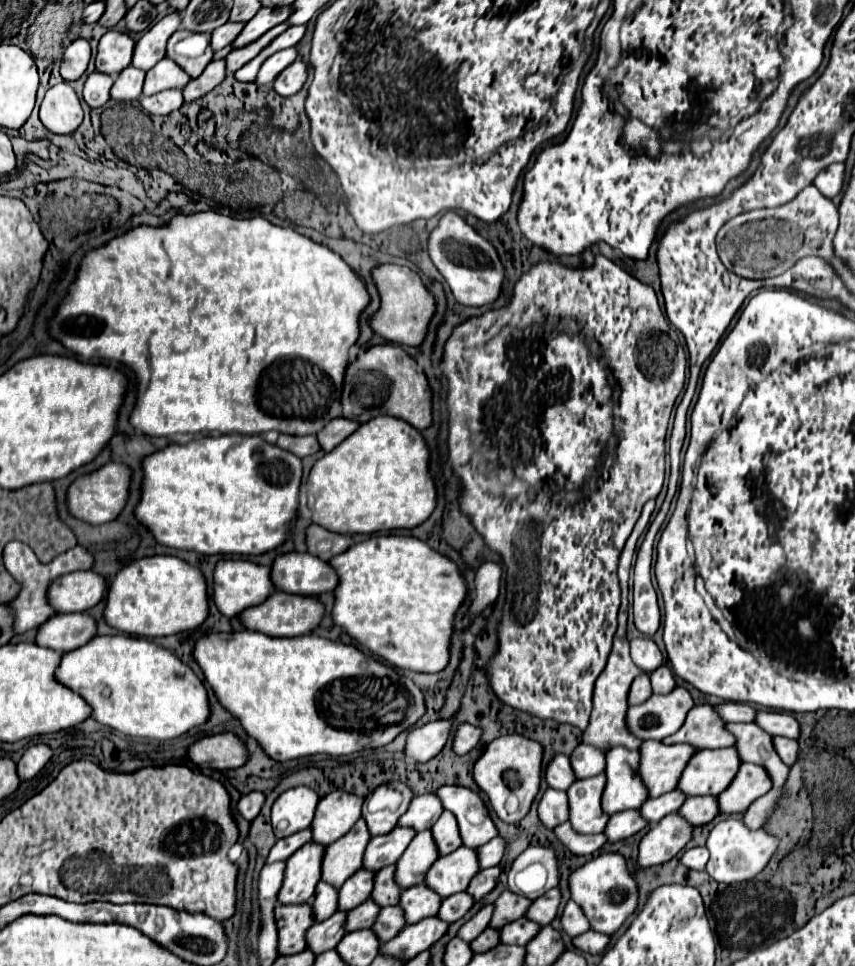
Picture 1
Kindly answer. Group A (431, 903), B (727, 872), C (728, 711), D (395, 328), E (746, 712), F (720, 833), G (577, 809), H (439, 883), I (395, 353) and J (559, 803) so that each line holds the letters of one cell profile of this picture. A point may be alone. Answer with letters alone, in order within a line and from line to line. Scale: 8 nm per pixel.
A
B F
C E
D
G
H
I
J

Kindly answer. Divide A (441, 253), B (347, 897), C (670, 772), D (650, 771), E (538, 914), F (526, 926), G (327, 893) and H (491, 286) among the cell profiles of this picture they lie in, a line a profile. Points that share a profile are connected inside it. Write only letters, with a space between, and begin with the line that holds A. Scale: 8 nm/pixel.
A H
B
C D
E
F
G

